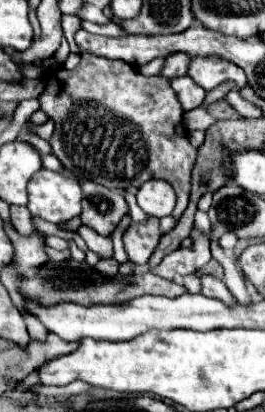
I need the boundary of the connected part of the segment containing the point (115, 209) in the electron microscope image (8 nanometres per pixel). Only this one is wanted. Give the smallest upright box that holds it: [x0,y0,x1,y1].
[79,180,127,236]

